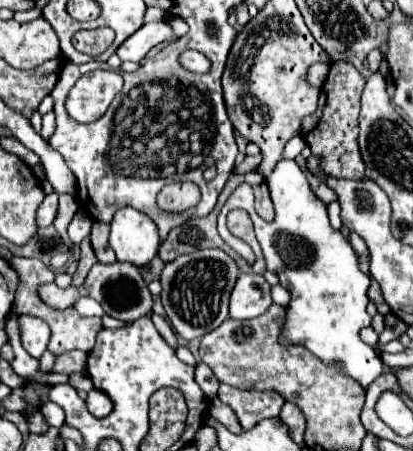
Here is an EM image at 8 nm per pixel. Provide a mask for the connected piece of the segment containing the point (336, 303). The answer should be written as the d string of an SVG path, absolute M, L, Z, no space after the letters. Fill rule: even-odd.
M279 161L277 169L267 177L267 181L271 201L275 205L275 221L267 223L255 213L253 191L249 185L239 185L223 209L245 209L251 215L267 269L277 273L281 285L291 293L281 343L305 345L325 365L337 367L343 375L367 389L383 373L379 353L359 337L359 331L371 325L371 317L365 311L369 303L369 277L359 269L351 243L341 235L341 231L335 231L329 225L327 205L315 197L307 183L305 171L295 161ZM289 263L305 265L291 267Z

